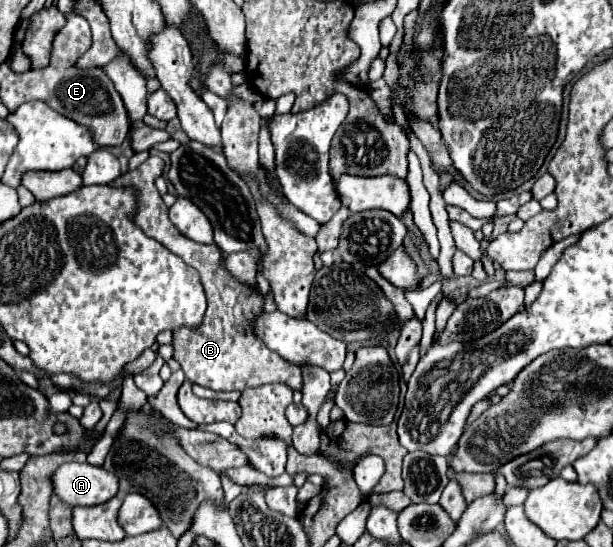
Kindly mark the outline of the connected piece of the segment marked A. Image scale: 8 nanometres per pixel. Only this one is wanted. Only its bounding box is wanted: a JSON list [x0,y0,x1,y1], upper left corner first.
[52,462,118,506]

